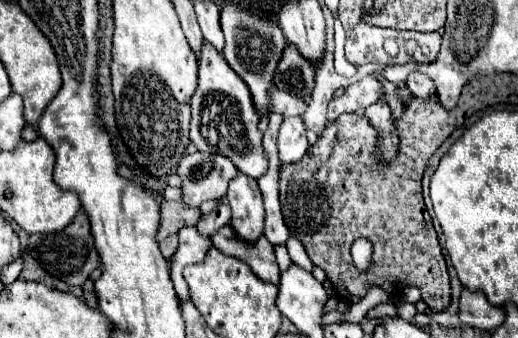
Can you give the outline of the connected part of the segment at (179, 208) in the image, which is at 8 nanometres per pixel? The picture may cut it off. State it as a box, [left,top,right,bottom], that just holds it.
[155,202,199,242]

